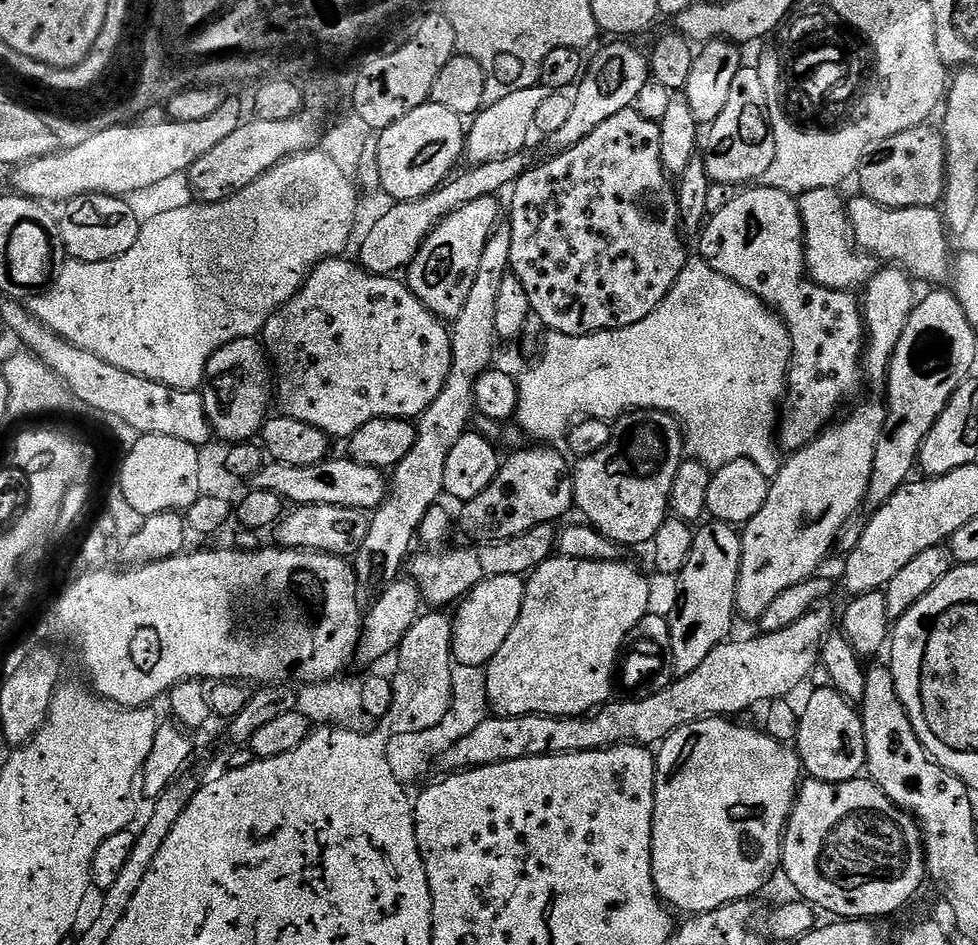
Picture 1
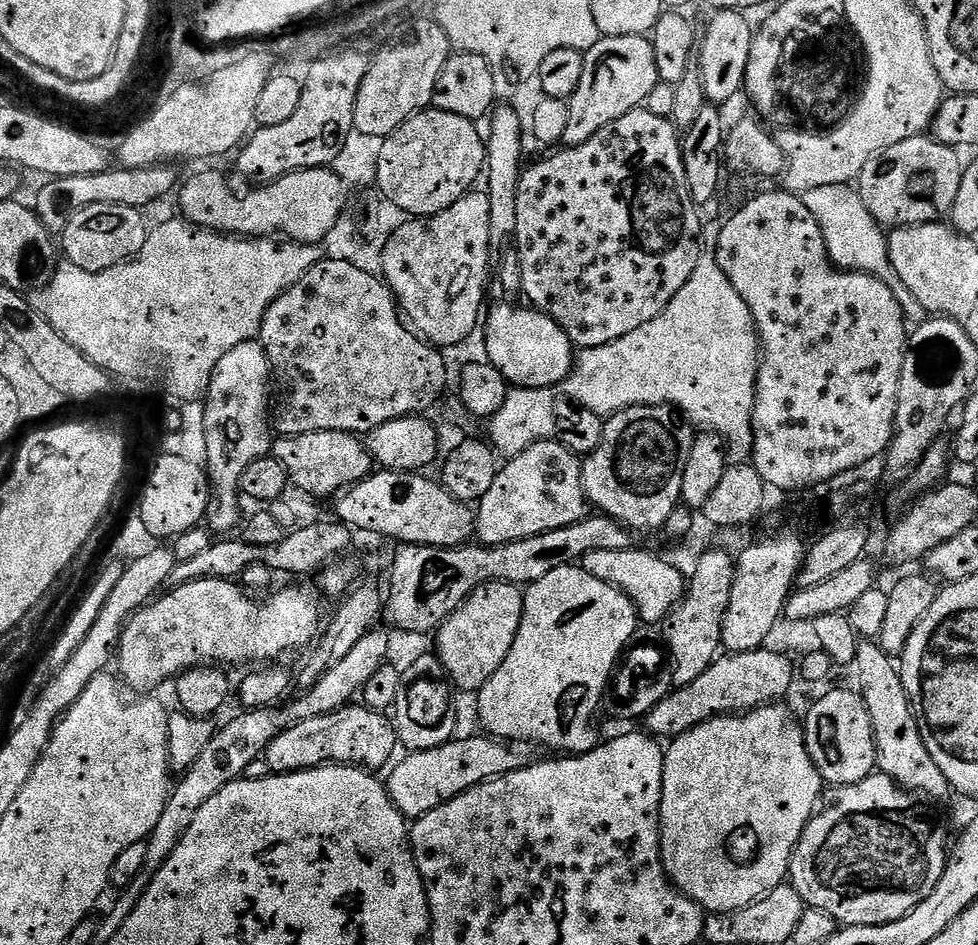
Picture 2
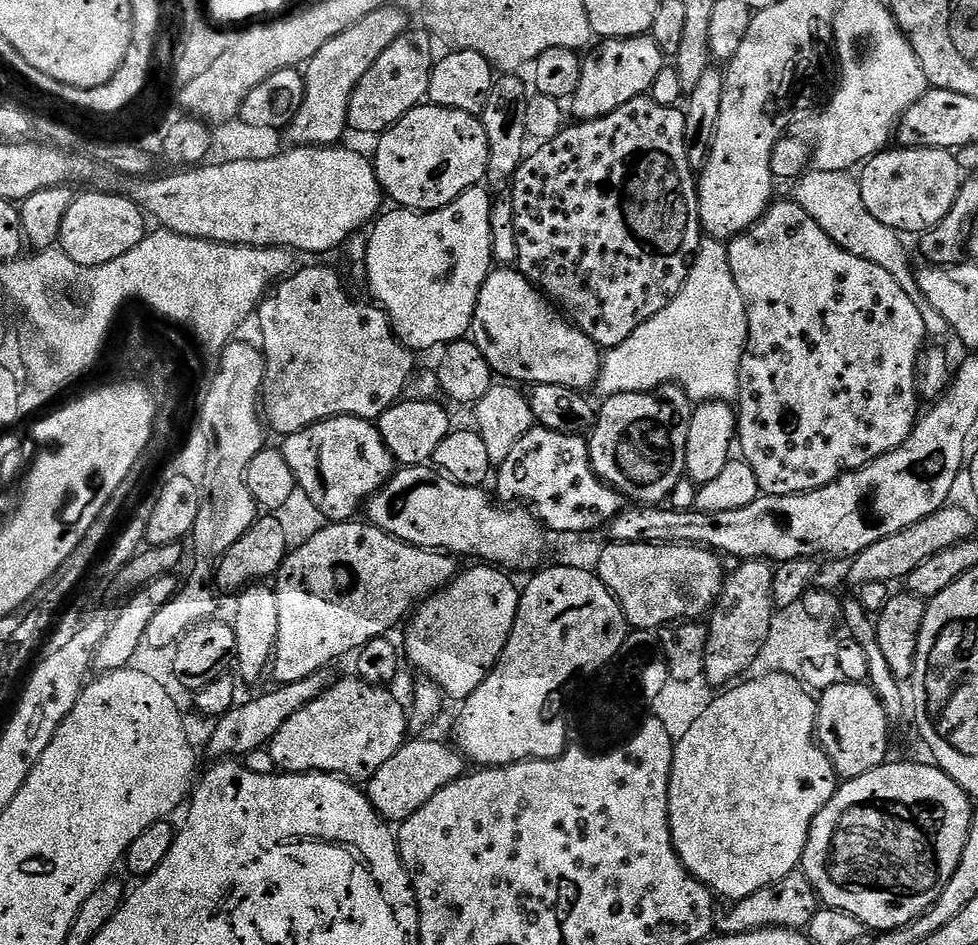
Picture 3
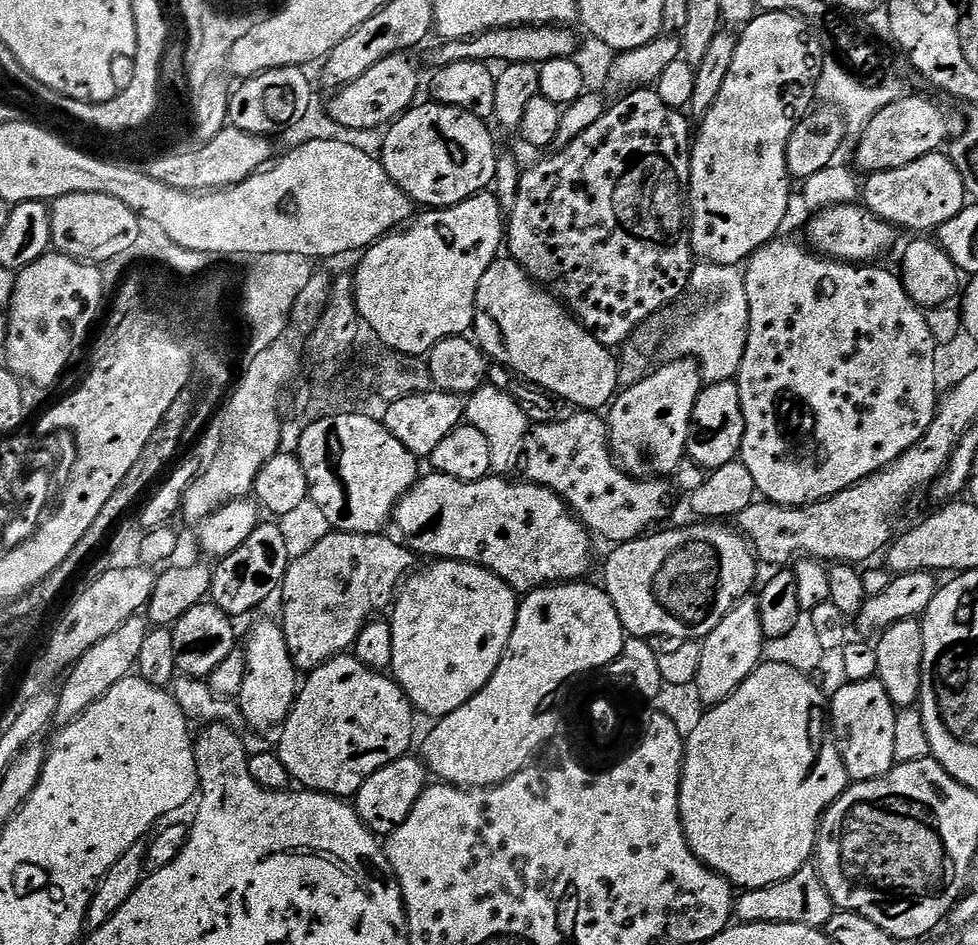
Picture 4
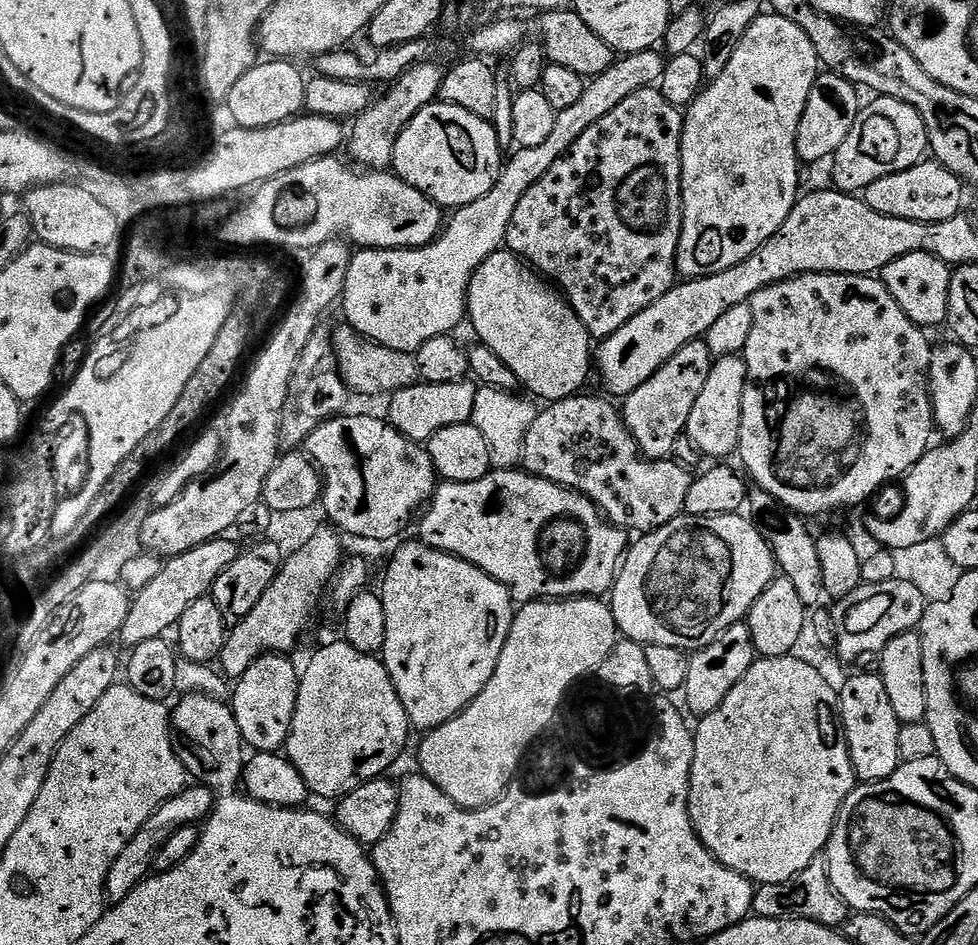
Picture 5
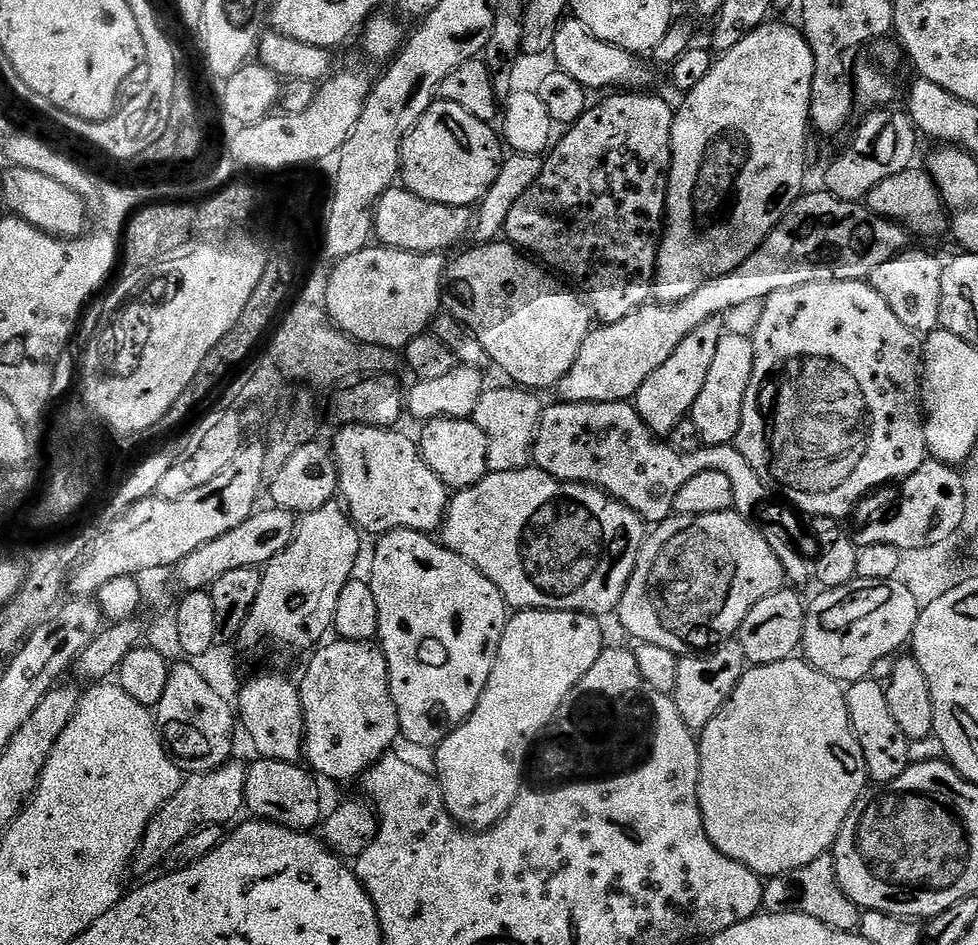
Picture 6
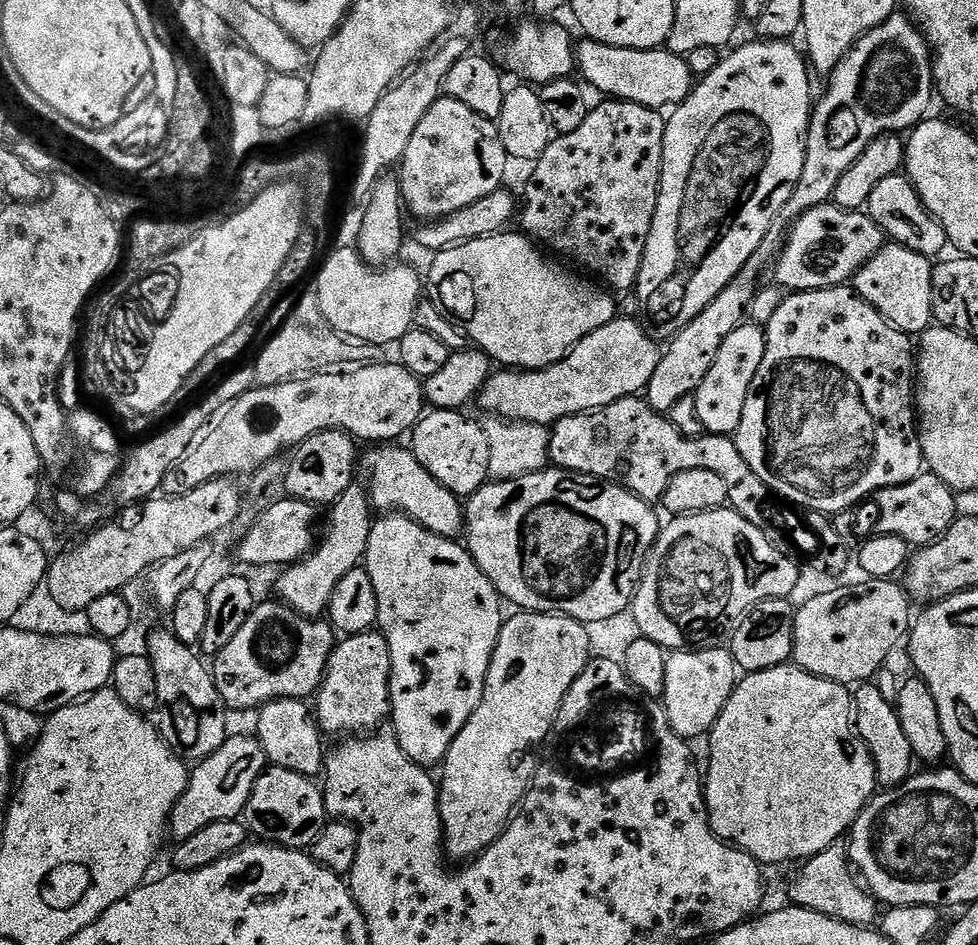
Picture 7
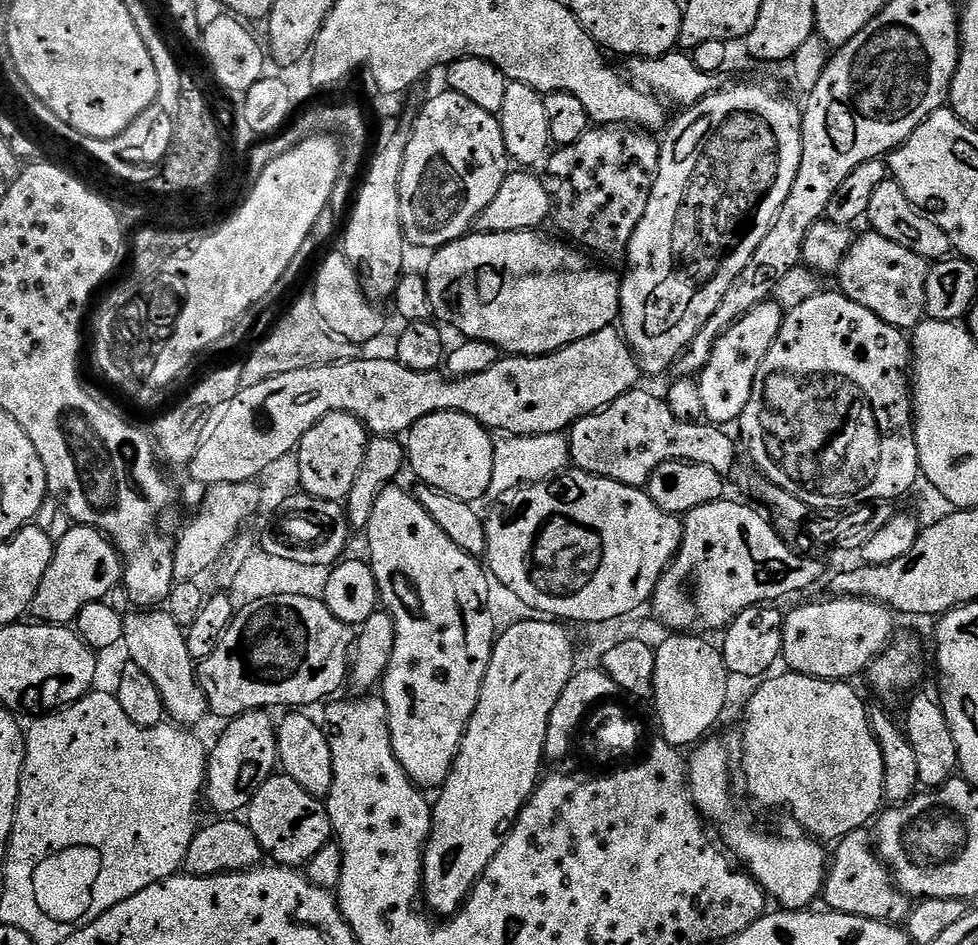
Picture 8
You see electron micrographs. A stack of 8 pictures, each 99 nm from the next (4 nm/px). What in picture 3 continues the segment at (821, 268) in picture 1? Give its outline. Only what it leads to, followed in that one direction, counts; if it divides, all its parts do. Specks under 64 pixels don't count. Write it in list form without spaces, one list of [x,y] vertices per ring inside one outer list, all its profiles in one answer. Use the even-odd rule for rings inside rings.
[[[809,170],[795,181],[794,188],[795,203],[800,204],[802,210],[806,210],[806,214],[810,214],[810,218],[814,218],[818,226],[822,226],[822,230],[826,230],[835,244],[858,258],[866,258],[866,262],[882,266],[882,270],[886,270],[886,274],[890,274],[894,282],[898,282],[898,286],[902,286],[902,290],[910,294],[910,302],[918,306],[918,314],[922,314],[922,322],[926,322],[929,337],[949,335],[946,318],[942,318],[942,314],[938,314],[938,310],[930,306],[926,294],[922,294],[918,286],[916,272],[908,261],[908,252],[904,249],[903,242],[900,241],[903,240],[901,233],[895,232],[890,226],[882,226],[882,222],[878,222],[878,218],[874,218],[874,214],[866,210],[866,202],[862,202],[860,181],[851,171]]]

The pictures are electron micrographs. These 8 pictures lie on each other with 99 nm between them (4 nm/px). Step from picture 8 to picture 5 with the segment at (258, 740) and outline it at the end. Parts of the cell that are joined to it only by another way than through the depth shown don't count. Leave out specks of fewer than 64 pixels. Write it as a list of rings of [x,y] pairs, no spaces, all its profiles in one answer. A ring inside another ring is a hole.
[[[203,786],[192,787],[185,787],[184,791],[179,792],[174,799],[165,802],[144,823],[142,830],[138,830],[138,834],[134,834],[134,838],[126,846],[126,850],[122,850],[122,854],[118,854],[118,858],[114,858],[114,866],[110,866],[110,874],[104,883],[104,890],[109,901],[119,902],[130,898],[130,894],[134,894],[136,887],[153,871],[158,850],[162,850],[162,846],[166,846],[170,834],[174,834],[176,830],[199,825],[212,815],[213,789]]]

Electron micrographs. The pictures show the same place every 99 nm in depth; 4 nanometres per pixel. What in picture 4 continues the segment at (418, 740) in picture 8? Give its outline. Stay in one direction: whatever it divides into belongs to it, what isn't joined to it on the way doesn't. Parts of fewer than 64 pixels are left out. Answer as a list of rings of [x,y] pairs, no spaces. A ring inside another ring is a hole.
[[[442,559],[429,564],[432,564],[429,568],[421,572],[413,571],[405,579],[391,605],[394,658],[390,675],[408,695],[408,701],[421,717],[439,718],[470,702],[470,698],[474,698],[474,694],[478,694],[482,686],[490,682],[514,630],[518,596],[502,578],[477,564]]]

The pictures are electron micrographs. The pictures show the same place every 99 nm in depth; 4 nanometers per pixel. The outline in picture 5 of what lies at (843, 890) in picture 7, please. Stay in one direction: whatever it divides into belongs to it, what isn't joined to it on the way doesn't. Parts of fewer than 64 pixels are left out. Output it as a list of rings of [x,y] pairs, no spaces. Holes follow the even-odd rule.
[[[820,858],[786,882],[759,885],[752,894],[752,912],[761,920],[809,920],[835,929],[844,925],[850,915],[847,902],[836,893],[830,882],[827,863]]]

